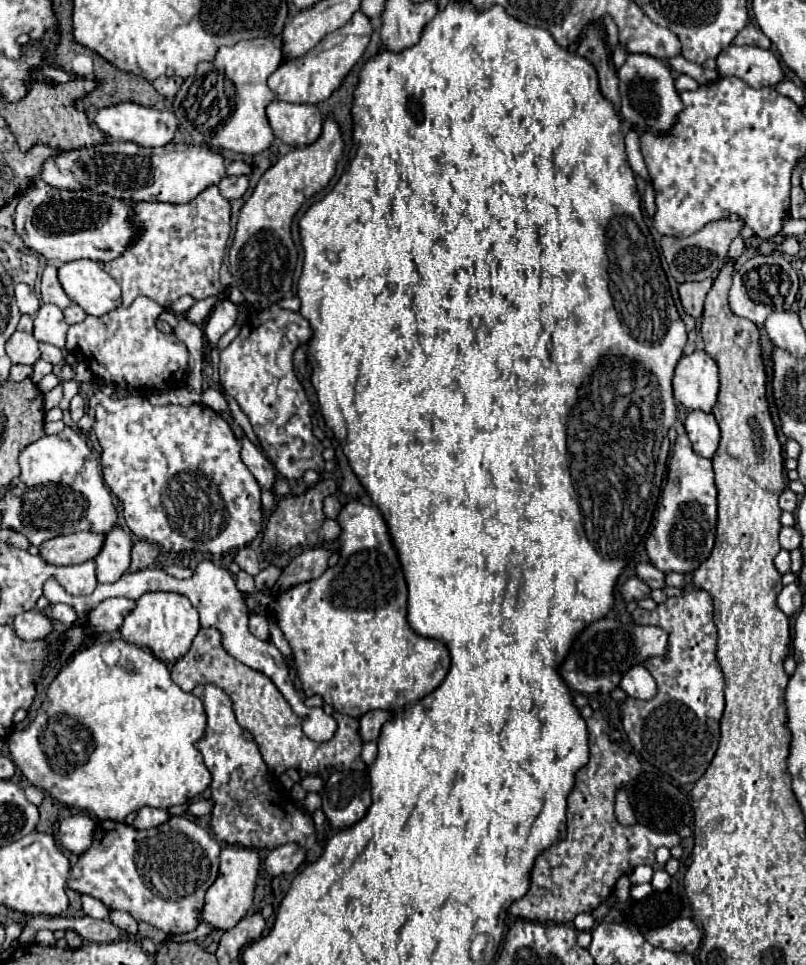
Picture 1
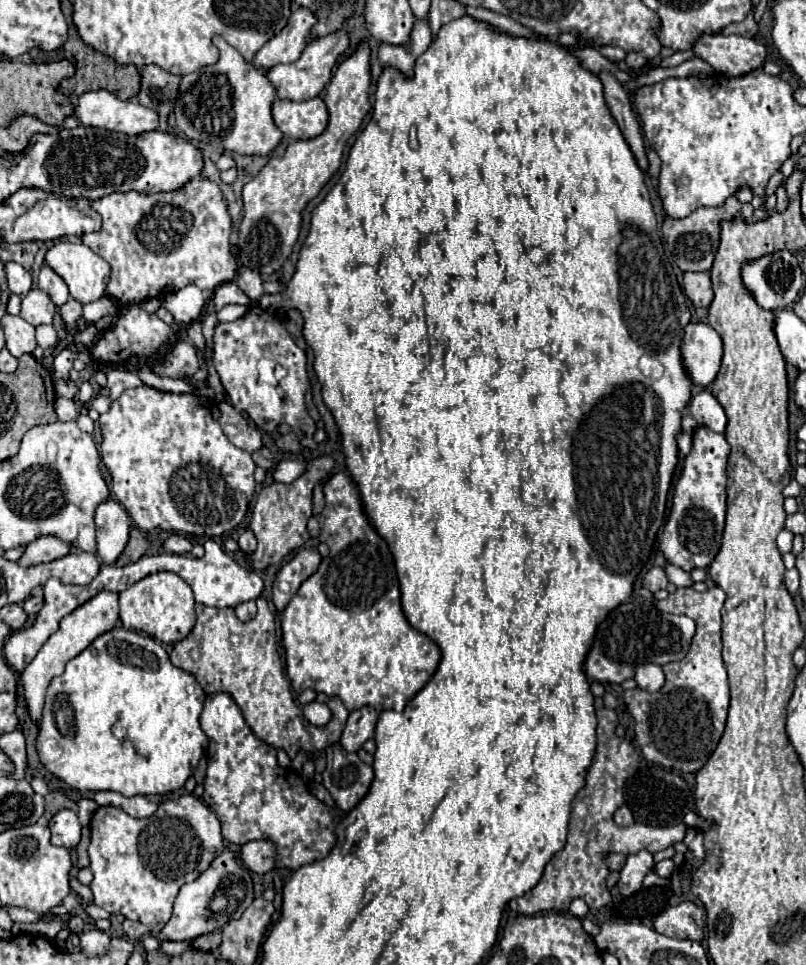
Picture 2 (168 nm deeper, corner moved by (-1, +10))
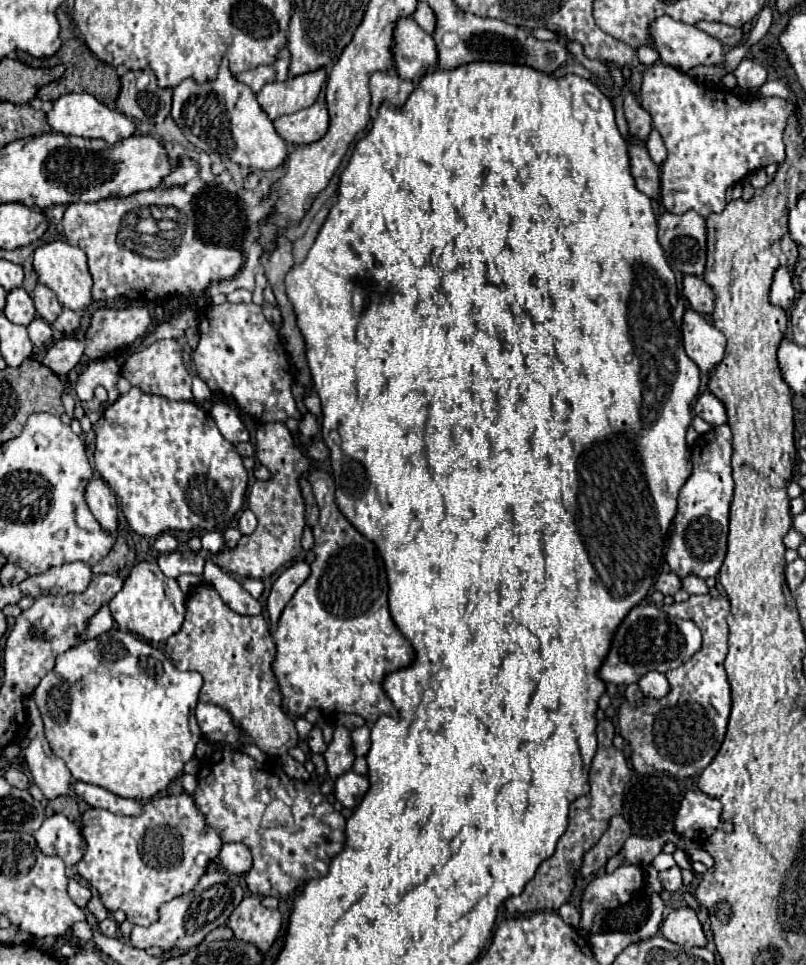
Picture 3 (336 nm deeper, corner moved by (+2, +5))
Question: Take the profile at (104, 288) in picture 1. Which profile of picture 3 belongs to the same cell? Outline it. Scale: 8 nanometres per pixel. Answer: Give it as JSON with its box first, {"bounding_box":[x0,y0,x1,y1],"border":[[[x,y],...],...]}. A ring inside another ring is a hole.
{"bounding_box":[34,240,92,310],"border":[[[62,240],[38,246],[34,250],[34,272],[38,274],[40,284],[44,284],[56,292],[58,302],[64,308],[82,310],[84,306],[88,306],[92,302],[92,276],[88,272],[86,254],[80,248],[70,246],[68,242],[62,242]]]}

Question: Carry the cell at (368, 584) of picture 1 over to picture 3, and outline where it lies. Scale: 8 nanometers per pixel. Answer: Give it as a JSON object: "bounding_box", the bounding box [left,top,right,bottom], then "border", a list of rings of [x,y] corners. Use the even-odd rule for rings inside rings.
{"bounding_box":[272,468,414,724],"border":[[[314,468],[308,472],[308,482],[312,484],[314,498],[320,508],[320,520],[312,528],[312,550],[316,558],[310,564],[312,574],[282,610],[278,630],[274,632],[276,656],[272,660],[272,670],[282,692],[282,708],[294,716],[304,716],[310,708],[320,710],[326,718],[332,714],[358,714],[366,722],[374,724],[382,714],[390,712],[392,716],[397,715],[390,698],[382,690],[382,680],[386,674],[410,666],[414,660],[414,650],[390,618],[386,572],[376,546],[364,538],[338,510],[334,500],[334,484],[328,472]]]}

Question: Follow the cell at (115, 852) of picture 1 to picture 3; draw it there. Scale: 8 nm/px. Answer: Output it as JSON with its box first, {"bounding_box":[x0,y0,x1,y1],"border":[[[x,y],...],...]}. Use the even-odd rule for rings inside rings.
{"bounding_box":[76,794,222,926],"border":[[[190,794],[154,796],[150,802],[142,806],[140,816],[118,816],[118,814],[112,814],[110,810],[90,808],[82,814],[80,830],[86,840],[86,854],[76,864],[76,872],[100,894],[100,898],[94,896],[88,902],[88,910],[96,916],[98,922],[104,920],[108,912],[114,912],[118,908],[126,912],[126,920],[130,924],[148,926],[156,922],[158,906],[176,896],[190,892],[198,884],[202,874],[206,872],[208,862],[212,862],[218,856],[220,846],[222,846],[222,840],[216,834],[216,830],[206,824],[204,816],[198,814]]]}

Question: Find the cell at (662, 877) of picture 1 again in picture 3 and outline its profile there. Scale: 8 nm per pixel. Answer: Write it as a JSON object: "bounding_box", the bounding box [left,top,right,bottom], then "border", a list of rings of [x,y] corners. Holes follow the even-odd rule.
{"bounding_box":[660,866,682,892],"border":[[[672,866],[664,872],[660,872],[660,882],[662,882],[664,890],[676,892],[682,886],[682,870],[678,866]]]}

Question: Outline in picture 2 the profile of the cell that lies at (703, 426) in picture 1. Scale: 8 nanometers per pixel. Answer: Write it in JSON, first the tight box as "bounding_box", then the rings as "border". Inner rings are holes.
{"bounding_box":[689,389,727,433],"border":[[[703,389],[701,393],[693,395],[693,399],[689,403],[689,411],[691,411],[691,417],[697,421],[697,425],[707,427],[715,433],[725,431],[725,425],[727,425],[725,411],[719,405],[719,401],[711,395],[709,389]]]}

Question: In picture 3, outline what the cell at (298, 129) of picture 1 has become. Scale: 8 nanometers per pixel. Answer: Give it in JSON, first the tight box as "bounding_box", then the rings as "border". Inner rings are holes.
{"bounding_box":[274,100,328,144],"border":[[[318,100],[310,108],[298,110],[294,114],[284,114],[274,120],[274,128],[288,144],[312,144],[320,140],[328,130],[326,102]]]}

